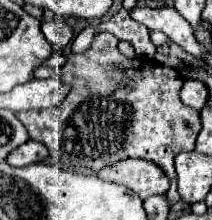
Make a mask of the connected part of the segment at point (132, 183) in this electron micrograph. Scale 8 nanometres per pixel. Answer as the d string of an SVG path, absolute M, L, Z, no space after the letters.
M138 158L128 162L116 162L112 166L106 166L98 172L102 180L124 184L126 188L134 190L138 196L142 192L142 200L154 194L166 194L170 180L166 174L154 164L154 162L140 162Z

